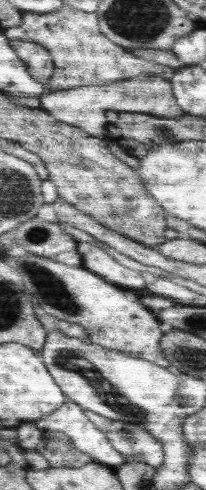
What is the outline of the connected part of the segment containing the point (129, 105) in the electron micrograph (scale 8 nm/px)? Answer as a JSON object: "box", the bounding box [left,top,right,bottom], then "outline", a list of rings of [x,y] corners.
{"box":[39,76,185,139],"outline":[[[140,76],[101,86],[84,86],[71,90],[48,92],[39,97],[40,107],[60,122],[77,126],[92,136],[104,139],[107,110],[118,113],[146,113],[167,119],[182,117],[185,112],[177,106],[171,82],[160,76]]]}

